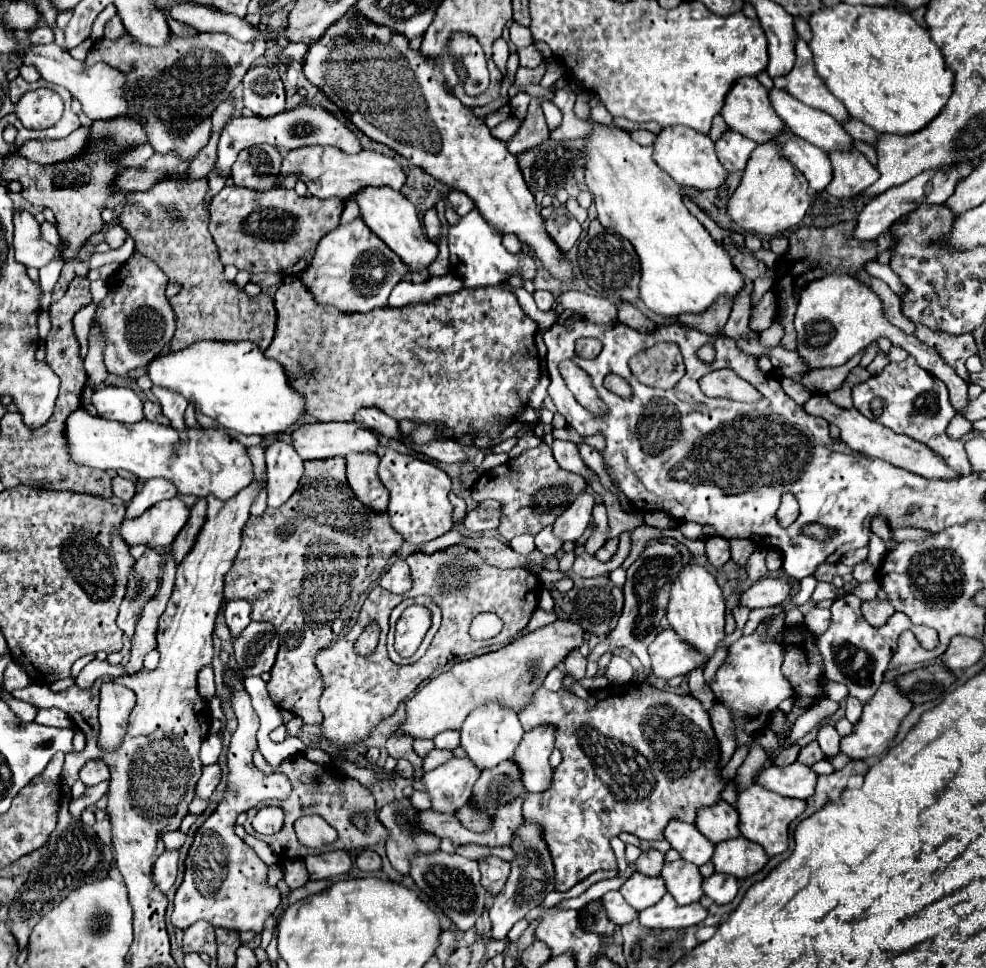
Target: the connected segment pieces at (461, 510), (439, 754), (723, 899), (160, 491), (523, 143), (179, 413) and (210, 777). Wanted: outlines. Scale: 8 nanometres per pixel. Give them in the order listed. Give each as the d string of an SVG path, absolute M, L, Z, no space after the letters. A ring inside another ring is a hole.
M455 492L449 494L449 500L451 500L451 504L453 504L453 522L455 522L455 524L461 524L463 518L465 518L465 514L467 514L465 500L463 500L461 496L457 496Z
M435 748L435 750L431 750L429 756L423 760L423 770L425 770L425 772L435 770L435 768L441 766L443 762L447 762L451 756L453 756L451 750L437 750L437 748Z
M713 874L703 882L703 892L717 904L729 904L737 896L739 884L735 876L725 876L725 874Z
M157 478L157 480L149 480L143 484L143 490L135 494L135 498L127 504L127 514L125 518L127 520L133 520L133 518L139 518L145 510L149 510L151 506L155 506L157 502L161 500L169 500L177 494L177 488L163 480L163 478Z
M531 100L525 120L521 122L517 134L507 142L507 148L509 148L511 154L519 156L521 152L545 142L547 138L549 138L549 128L545 124L541 102L539 100Z
M151 386L151 392L163 406L163 414L171 420L171 426L177 428L181 440L185 440L185 420L183 420L183 412L187 408L185 398L181 398L181 394L173 394L173 390L161 390L161 386Z
M219 764L203 766L203 774L201 774L199 782L197 782L195 796L199 796L199 798L209 798L209 796L215 792L219 780L221 780L221 768L219 768Z

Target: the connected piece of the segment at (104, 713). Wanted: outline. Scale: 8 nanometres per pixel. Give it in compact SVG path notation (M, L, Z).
M105 682L99 688L99 722L101 722L101 748L117 750L127 730L127 718L135 706L135 694L123 684Z

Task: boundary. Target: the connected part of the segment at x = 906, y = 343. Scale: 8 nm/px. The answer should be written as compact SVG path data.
M833 274L827 278L815 280L807 288L803 288L801 300L795 312L795 330L797 330L795 352L801 354L805 362L809 362L809 370L841 366L849 358L859 354L863 348L867 348L871 342L875 342L879 336L887 336L895 346L905 348L917 360L917 364L921 364L927 372L931 372L933 376L945 382L951 404L957 410L957 414L961 414L961 410L969 402L967 382L961 380L955 374L955 370L945 364L945 360L937 354L937 350L925 346L915 336L907 336L899 328L889 324L887 318L883 316L883 304L879 296L869 286L853 280L851 276Z

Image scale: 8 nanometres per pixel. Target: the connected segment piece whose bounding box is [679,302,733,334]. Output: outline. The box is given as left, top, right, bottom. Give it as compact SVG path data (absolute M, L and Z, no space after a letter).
M715 302L709 310L705 310L705 314L685 314L679 318L679 322L707 334L723 334L721 330L731 314L731 308L733 302Z

